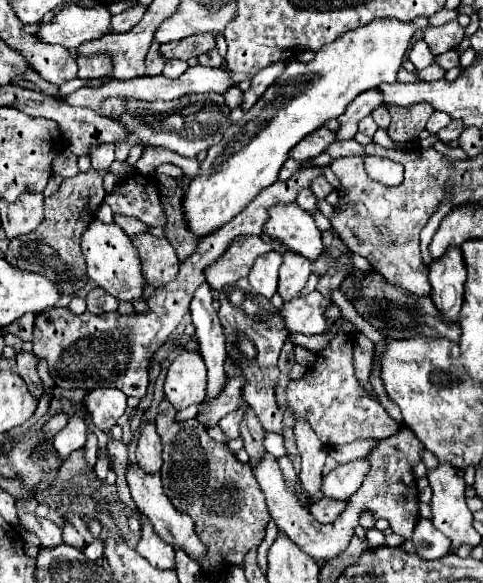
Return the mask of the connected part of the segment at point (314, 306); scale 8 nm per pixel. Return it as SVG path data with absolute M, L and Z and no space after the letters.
M314 290L308 296L300 296L296 300L284 302L280 314L284 316L290 332L302 332L312 336L312 334L326 332L328 320L324 316L324 310L328 310L330 304L332 304L330 298Z

